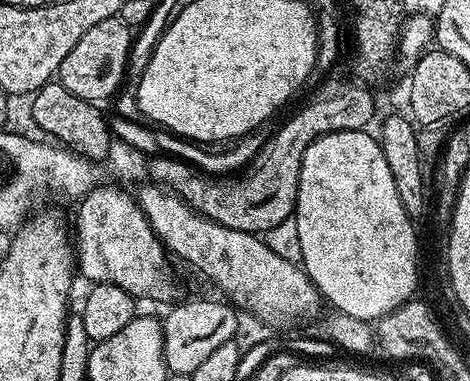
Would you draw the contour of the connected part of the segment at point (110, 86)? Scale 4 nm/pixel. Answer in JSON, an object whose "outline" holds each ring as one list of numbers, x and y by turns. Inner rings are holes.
{"outline":[[120,16,103,19,103,23,95,23,71,51,67,51,67,59,63,59,59,70,59,80,71,95,79,95,79,99,102,103,121,85,125,77,125,68,129,65,129,36,131,30,121,22]]}

